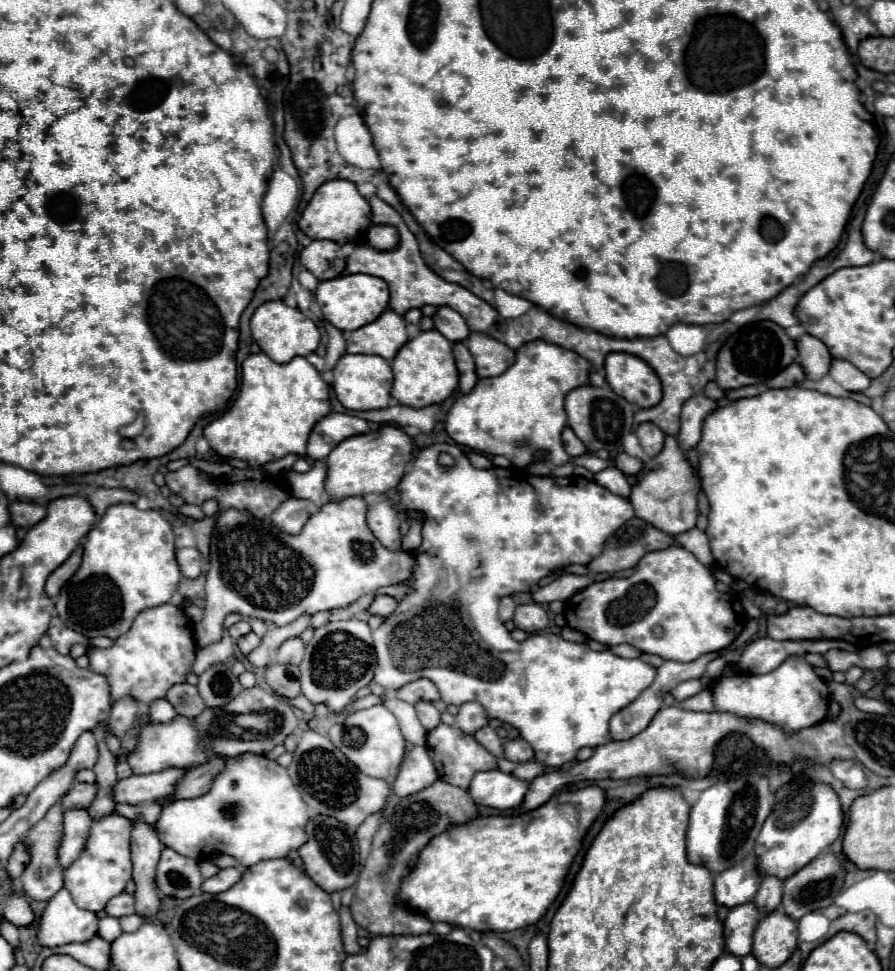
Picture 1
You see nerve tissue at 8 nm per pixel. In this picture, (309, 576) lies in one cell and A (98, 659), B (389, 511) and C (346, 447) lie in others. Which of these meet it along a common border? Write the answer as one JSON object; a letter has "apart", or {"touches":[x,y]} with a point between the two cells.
{"A":{"touches":[194,639]},"B":{"touches":[375,536]},"C":{"touches":[347,497]}}

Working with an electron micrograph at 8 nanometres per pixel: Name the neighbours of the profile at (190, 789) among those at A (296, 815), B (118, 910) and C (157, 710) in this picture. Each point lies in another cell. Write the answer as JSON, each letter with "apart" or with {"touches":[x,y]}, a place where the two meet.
{"A":{"touches":[209,790]},"B":"apart","C":"apart"}

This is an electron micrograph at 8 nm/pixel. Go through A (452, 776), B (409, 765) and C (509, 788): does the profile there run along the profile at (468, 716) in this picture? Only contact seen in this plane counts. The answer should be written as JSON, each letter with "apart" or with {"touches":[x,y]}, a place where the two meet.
{"A":{"touches":[459,730]},"B":"apart","C":"apart"}

